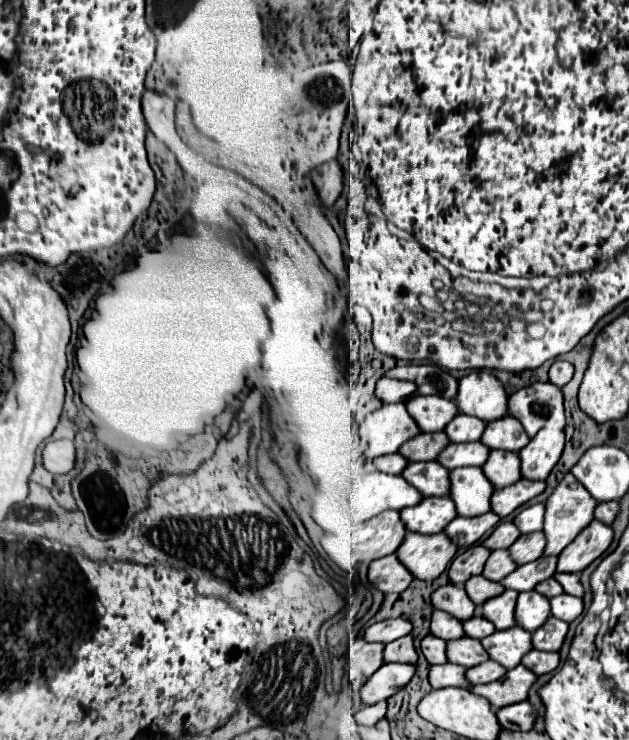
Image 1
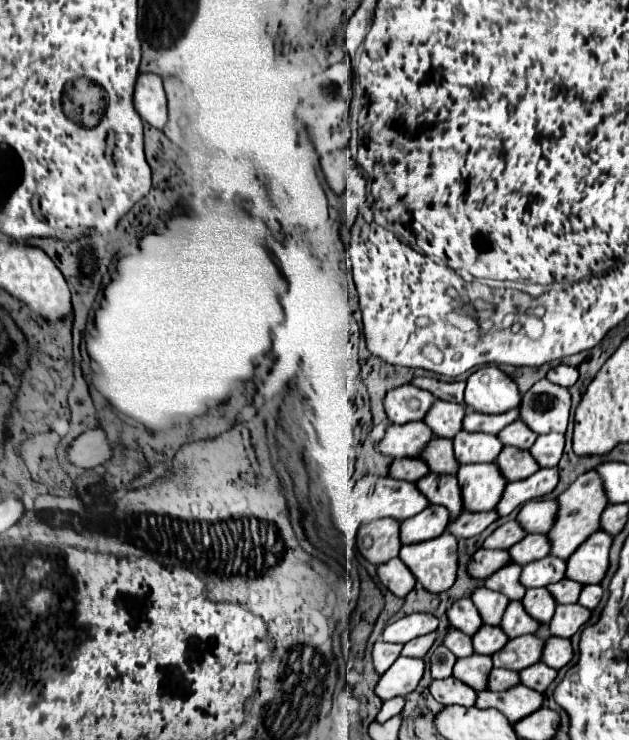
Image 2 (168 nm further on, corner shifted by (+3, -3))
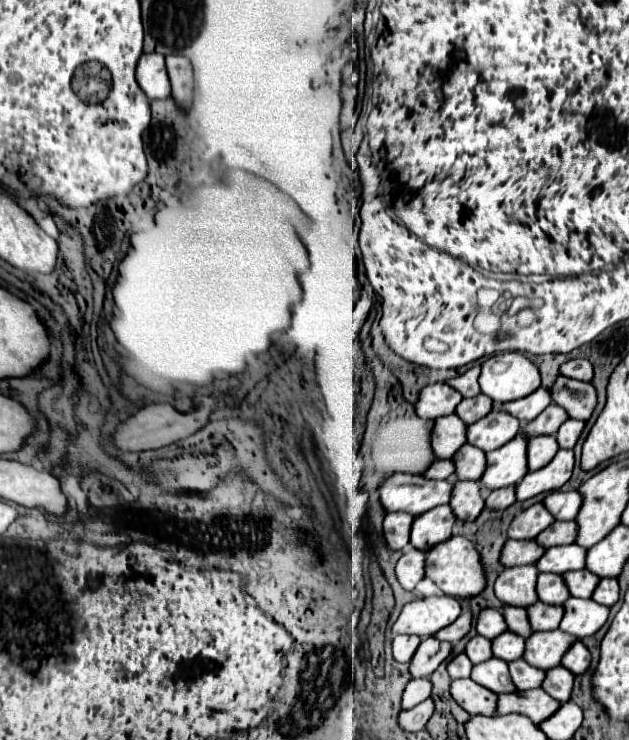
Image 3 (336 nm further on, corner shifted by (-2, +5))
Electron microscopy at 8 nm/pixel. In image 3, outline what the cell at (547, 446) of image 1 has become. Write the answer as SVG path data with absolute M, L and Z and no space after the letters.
M566 420L560 430L556 432L556 440L560 444L560 448L574 448L582 430L584 430L586 422L584 420Z

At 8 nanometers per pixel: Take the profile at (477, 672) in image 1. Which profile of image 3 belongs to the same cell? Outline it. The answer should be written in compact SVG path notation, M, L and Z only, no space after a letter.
M516 660L516 662L510 662L508 666L510 666L510 674L512 674L512 680L518 690L540 688L542 680L546 678L546 672L526 664L526 660Z

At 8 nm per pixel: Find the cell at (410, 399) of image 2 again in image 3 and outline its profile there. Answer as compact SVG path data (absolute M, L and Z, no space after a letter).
M430 384L420 392L416 406L416 414L424 420L436 420L438 416L454 414L458 402L462 402L462 394L448 384Z

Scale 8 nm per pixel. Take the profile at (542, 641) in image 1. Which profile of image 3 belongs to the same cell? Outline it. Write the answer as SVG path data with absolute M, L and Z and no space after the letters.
M576 642L568 652L566 656L562 658L562 666L568 668L572 674L584 674L588 670L592 662L592 656L588 652L588 648L582 644L582 642Z

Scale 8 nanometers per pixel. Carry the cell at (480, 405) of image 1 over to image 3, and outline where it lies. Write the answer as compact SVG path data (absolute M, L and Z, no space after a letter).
M504 352L482 364L480 388L494 402L512 402L538 390L542 384L538 366L522 352Z

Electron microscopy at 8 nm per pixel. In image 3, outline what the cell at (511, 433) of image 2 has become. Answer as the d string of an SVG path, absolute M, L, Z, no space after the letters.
M550 404L546 408L546 412L542 412L542 416L534 418L532 422L528 422L522 432L526 432L528 436L536 436L536 434L554 434L558 432L558 428L568 420L570 416L566 416L564 408L558 408L558 404Z

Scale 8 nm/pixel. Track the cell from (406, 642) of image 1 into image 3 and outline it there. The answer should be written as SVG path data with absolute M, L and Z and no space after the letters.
M464 610L456 622L452 622L448 628L442 628L438 634L434 634L434 638L438 640L446 640L446 642L458 642L462 640L468 632L470 632L470 626L472 626L472 612L470 610Z

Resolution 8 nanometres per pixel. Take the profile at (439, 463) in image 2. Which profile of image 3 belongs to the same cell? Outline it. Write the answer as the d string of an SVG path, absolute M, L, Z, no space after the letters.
M470 444L462 446L452 460L456 464L456 474L460 480L480 482L482 472L486 472L486 454Z

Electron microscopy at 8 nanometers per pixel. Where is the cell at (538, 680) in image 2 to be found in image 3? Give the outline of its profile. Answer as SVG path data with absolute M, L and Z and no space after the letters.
M562 666L546 670L546 680L542 688L558 702L568 702L574 688L574 674Z

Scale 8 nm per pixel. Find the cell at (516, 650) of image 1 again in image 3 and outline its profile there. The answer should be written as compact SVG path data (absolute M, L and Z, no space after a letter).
M552 630L552 632L534 632L528 640L526 640L526 652L524 652L524 660L530 666L542 668L542 670L550 670L560 666L562 656L566 654L566 648L570 648L570 644L574 644L578 638L574 638L572 634L566 634L562 630Z

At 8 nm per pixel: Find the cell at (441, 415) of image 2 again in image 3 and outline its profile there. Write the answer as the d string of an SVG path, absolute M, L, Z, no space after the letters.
M476 396L476 398L464 398L458 408L456 408L456 414L462 418L462 420L480 420L482 416L490 414L492 412L492 400L488 396Z

